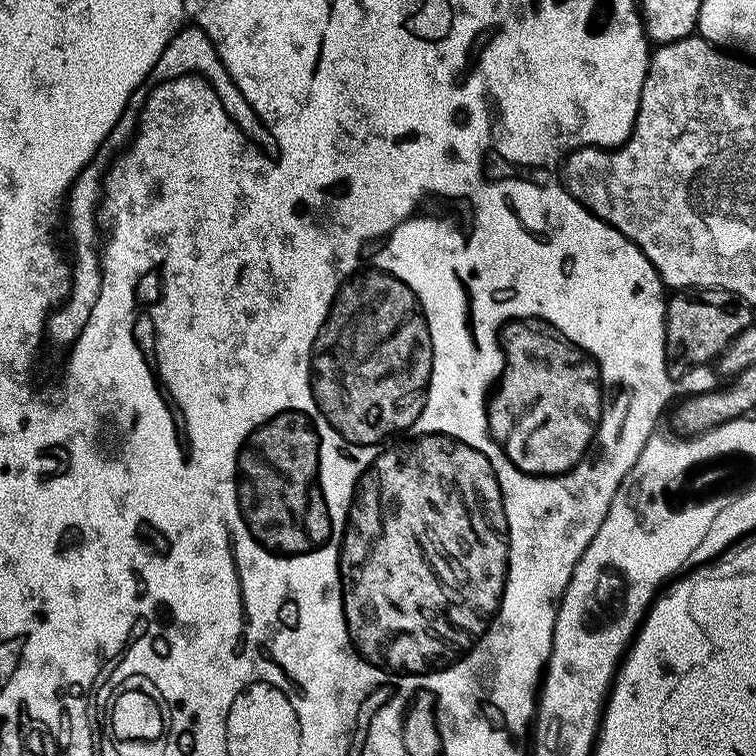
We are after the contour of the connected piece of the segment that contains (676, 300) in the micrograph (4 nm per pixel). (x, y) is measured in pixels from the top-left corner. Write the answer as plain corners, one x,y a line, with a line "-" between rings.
690,288
676,290
667,297
664,309
664,349
668,375
679,378
699,364
717,359
724,348
746,326
754,322
754,309
721,288

